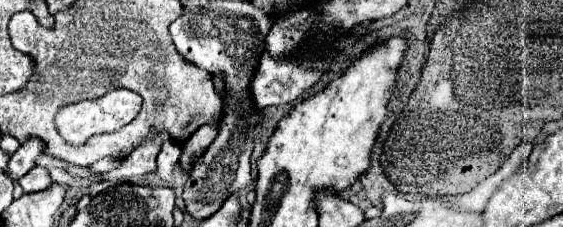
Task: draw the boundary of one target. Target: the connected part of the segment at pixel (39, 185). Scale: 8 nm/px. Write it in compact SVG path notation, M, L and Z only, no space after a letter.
M39 166L31 168L31 170L29 170L25 176L21 176L21 180L17 180L17 182L21 184L23 192L41 192L41 190L45 190L45 188L51 186L51 178L49 178L47 170L45 170L45 168L39 168Z

